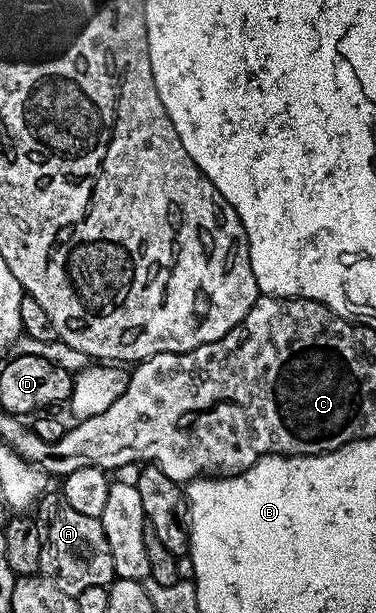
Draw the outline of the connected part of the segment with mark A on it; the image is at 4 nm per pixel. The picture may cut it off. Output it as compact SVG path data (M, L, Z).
M46 492L35 506L35 520L39 531L39 541L42 543L42 551L39 554L40 572L49 580L54 581L62 591L74 595L83 591L83 587L108 586L114 580L115 574L111 547L107 547L107 535L101 526L101 518L92 518L89 515L83 515L80 511L75 511L60 492L53 492Z

